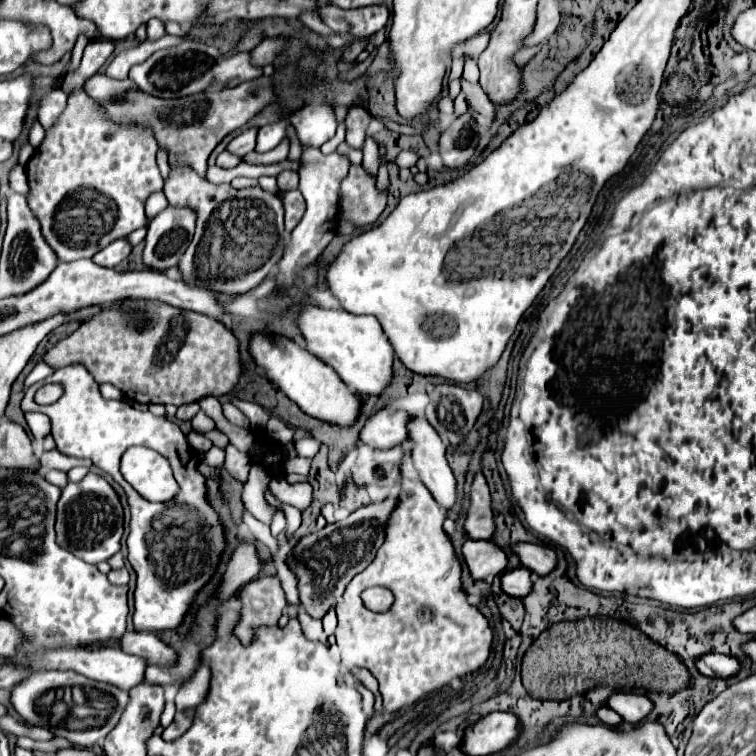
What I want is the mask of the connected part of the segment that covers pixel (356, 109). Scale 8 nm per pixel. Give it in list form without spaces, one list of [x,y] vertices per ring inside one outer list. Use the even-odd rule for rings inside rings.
[[[351,106],[348,110],[345,122],[345,141],[351,148],[361,150],[363,144],[365,144],[365,138],[369,136],[369,124],[371,124],[369,110],[365,110],[365,108],[361,108],[361,106]]]

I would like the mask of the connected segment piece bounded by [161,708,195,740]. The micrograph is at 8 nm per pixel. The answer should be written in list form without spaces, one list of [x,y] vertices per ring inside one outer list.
[[[195,708],[183,710],[175,714],[175,720],[165,728],[165,732],[161,734],[163,740],[175,740],[179,736],[183,736],[183,732],[187,732],[187,728],[191,728],[191,720],[195,718]]]

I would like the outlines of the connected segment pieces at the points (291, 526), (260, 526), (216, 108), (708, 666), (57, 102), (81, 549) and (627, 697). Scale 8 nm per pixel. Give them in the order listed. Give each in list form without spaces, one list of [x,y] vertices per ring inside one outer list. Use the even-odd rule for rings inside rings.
[[[267,489],[267,492],[265,493],[265,498],[267,498],[267,502],[269,502],[269,504],[271,504],[271,506],[277,506],[279,508],[283,508],[285,518],[288,521],[287,526],[286,526],[285,535],[286,535],[287,540],[289,540],[291,538],[292,534],[301,525],[302,512],[291,505],[279,502],[279,500],[277,500],[273,496],[271,496],[269,489]]]
[[[245,508],[242,512],[242,522],[248,527],[257,540],[269,548],[271,553],[274,555],[278,553],[278,542],[276,538],[271,535],[269,526],[255,519]]]
[[[259,76],[255,80],[243,82],[235,88],[223,88],[223,90],[209,90],[191,94],[187,98],[155,98],[151,94],[143,94],[139,88],[131,88],[123,94],[119,94],[115,100],[95,100],[103,110],[107,112],[107,118],[113,124],[123,126],[145,126],[153,130],[153,136],[161,150],[167,150],[169,164],[175,168],[189,166],[199,176],[207,176],[207,160],[213,148],[233,130],[241,128],[245,122],[249,122],[265,104],[269,104],[275,98],[271,90],[271,82],[267,76]]]
[[[705,654],[697,660],[697,668],[709,678],[733,678],[743,670],[743,662],[735,656],[725,654]]]
[[[59,88],[53,90],[53,92],[49,92],[49,94],[41,100],[39,122],[41,122],[41,126],[43,126],[45,130],[57,124],[59,116],[63,114],[63,108],[67,108],[67,100],[69,100],[69,96],[67,96],[65,92],[59,92]]]
[[[87,474],[81,482],[69,482],[57,502],[57,544],[77,558],[99,564],[121,550],[123,506],[113,486],[99,474]]]
[[[617,692],[607,700],[607,706],[613,708],[629,724],[641,724],[653,710],[653,702],[645,694],[635,692]]]

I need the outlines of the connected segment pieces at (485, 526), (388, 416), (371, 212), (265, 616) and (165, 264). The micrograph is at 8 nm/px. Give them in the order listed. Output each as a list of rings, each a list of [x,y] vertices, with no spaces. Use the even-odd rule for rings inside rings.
[[[477,472],[471,484],[471,508],[465,520],[465,530],[473,540],[489,540],[495,534],[491,492],[483,472]]]
[[[385,406],[377,414],[373,414],[361,430],[361,440],[373,448],[393,448],[409,440],[409,422],[411,414],[405,410],[395,410]]]
[[[351,166],[347,178],[341,184],[339,202],[343,202],[343,218],[365,226],[379,218],[385,208],[387,196],[375,190],[375,178],[369,178],[363,166]]]
[[[265,576],[241,588],[241,620],[235,626],[235,636],[247,646],[255,636],[255,628],[277,626],[277,620],[287,606],[285,592],[277,576]]]
[[[165,208],[153,218],[145,236],[145,266],[165,272],[177,266],[193,240],[195,212],[189,208]]]

